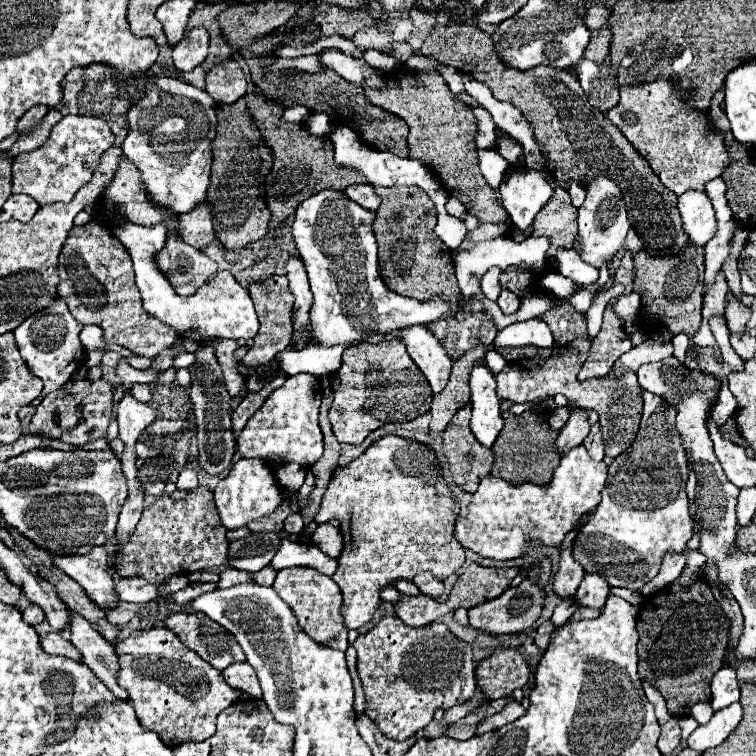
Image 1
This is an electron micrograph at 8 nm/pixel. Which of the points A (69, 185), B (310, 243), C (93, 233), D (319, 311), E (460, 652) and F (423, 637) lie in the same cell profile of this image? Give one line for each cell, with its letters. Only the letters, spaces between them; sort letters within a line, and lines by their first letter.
A
B D
C
E F

